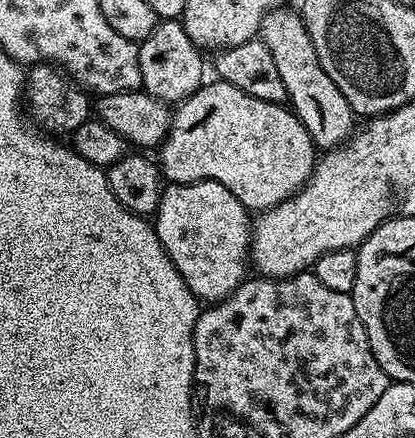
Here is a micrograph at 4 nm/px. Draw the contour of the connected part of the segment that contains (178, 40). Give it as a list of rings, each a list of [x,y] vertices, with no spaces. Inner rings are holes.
[[[162,19],[155,30],[151,30],[151,34],[147,34],[147,38],[137,44],[137,53],[141,88],[151,94],[151,98],[159,98],[170,106],[176,106],[195,94],[195,90],[206,79],[205,64],[201,61],[202,49],[196,48],[191,38],[187,38],[187,30],[180,19]]]

